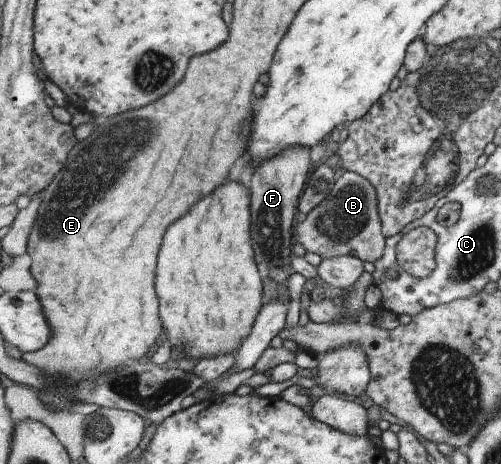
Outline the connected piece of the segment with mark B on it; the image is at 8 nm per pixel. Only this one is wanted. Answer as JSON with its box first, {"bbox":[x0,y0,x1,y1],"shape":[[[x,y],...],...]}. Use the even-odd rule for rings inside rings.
{"bbox":[293,171,384,263],"shape":[[[344,171],[334,182],[327,196],[306,214],[301,223],[293,223],[293,243],[299,243],[307,253],[315,253],[321,259],[339,255],[349,255],[357,260],[374,263],[383,252],[384,236],[381,234],[380,220],[376,209],[375,189],[365,178],[353,171]]]}

